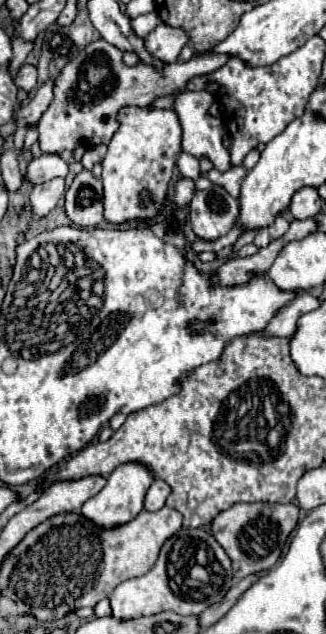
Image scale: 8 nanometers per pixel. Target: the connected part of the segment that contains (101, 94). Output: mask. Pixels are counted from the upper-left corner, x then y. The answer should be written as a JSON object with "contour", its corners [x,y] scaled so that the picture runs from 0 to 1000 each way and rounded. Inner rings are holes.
{"contour":[[[298,62],[273,68],[236,90],[224,90],[187,115],[163,125],[163,159],[144,175],[126,181],[113,207],[120,229],[132,241],[187,241],[224,238],[230,232],[285,232],[304,226],[334,226],[347,210],[359,207],[359,175],[383,166],[451,169],[475,156],[506,153],[543,140],[567,140],[567,134],[610,118],[647,118],[672,106],[702,96],[690,84],[623,80],[598,84],[580,96],[506,99],[494,109],[475,109],[457,99],[426,96],[396,106],[377,99],[377,87],[359,74],[328,68],[322,62]],[[248,134],[248,162],[230,159],[230,137]]]}

